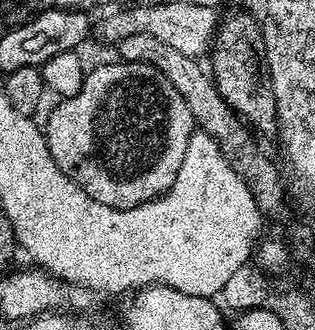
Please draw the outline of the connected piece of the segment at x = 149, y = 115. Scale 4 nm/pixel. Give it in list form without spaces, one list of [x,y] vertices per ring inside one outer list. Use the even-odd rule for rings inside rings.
[[[113,60],[113,64],[100,64],[92,73],[89,71],[78,94],[59,101],[60,105],[48,116],[46,135],[54,162],[94,202],[111,208],[133,208],[158,199],[174,186],[186,146],[197,131],[196,119],[190,114],[190,106],[186,106],[186,98],[162,70],[154,70],[146,62]]]

